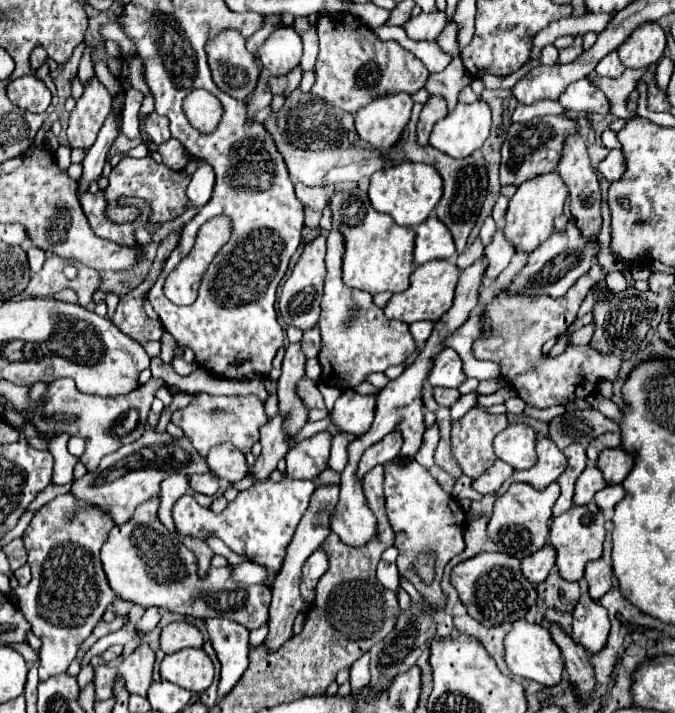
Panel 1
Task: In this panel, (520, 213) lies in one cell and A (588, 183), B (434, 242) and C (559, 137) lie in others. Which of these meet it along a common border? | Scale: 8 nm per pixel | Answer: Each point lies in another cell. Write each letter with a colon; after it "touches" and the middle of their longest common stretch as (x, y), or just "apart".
A: touches (564, 182)
B: apart
C: touches (535, 177)

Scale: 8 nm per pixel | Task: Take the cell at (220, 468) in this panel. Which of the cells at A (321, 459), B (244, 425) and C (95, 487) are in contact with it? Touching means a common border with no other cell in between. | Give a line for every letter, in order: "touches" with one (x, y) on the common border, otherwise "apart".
A: apart
B: touches (224, 442)
C: touches (207, 464)

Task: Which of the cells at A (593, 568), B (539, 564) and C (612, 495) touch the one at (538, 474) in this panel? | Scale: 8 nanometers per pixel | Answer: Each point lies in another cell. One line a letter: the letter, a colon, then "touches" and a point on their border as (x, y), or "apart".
A: apart
B: apart
C: apart

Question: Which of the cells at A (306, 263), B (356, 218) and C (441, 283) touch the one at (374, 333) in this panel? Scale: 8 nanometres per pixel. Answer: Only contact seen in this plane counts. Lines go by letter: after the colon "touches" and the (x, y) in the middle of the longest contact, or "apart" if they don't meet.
A: touches (324, 279)
B: touches (341, 266)
C: touches (393, 319)

